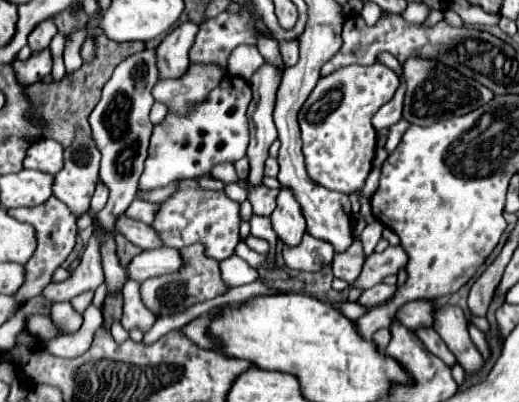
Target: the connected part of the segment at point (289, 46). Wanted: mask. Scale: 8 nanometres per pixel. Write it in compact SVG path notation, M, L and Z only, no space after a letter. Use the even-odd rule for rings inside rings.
M283 41L283 43L279 43L279 49L281 49L283 61L285 61L285 65L287 65L287 67L291 67L291 65L295 65L298 62L298 41Z

